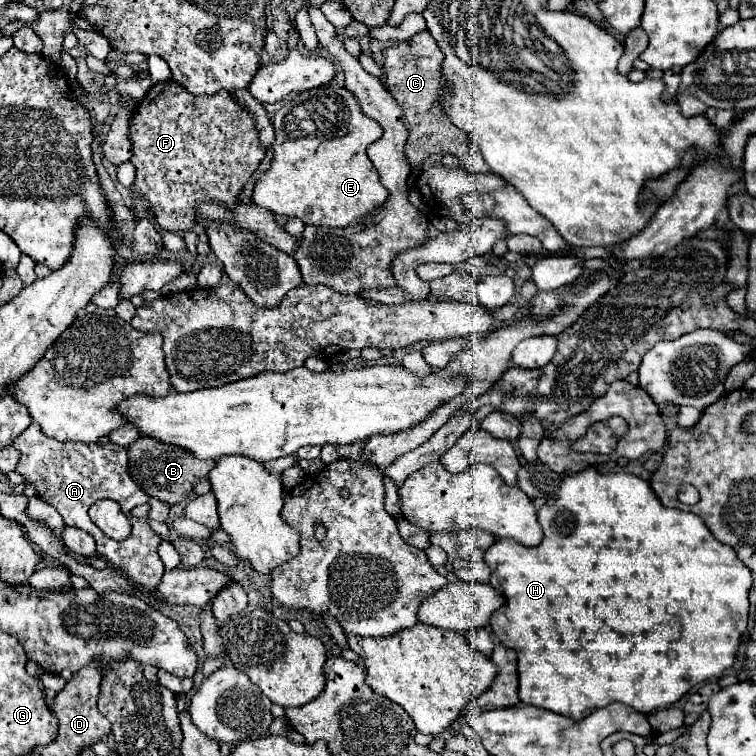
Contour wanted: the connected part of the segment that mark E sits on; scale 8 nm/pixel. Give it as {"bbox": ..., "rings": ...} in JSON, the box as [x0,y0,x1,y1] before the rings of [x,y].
{"bbox":[252,82,388,226],"rings":[[[336,82],[320,88],[312,88],[292,96],[272,120],[276,142],[272,146],[272,168],[256,182],[252,200],[254,204],[288,218],[300,218],[304,224],[316,226],[354,226],[376,214],[386,202],[388,190],[380,184],[374,164],[368,160],[366,148],[382,136],[382,128],[376,120],[368,118],[358,104],[358,98]]]}

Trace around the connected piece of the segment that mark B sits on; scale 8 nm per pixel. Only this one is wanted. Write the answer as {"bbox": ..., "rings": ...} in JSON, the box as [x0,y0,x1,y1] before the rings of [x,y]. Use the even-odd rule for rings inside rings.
{"bbox":[128,436,216,504],"rings":[[[142,436],[136,442],[132,442],[132,450],[128,446],[128,456],[130,456],[130,476],[144,488],[144,492],[168,504],[184,502],[192,492],[194,484],[202,478],[208,478],[210,470],[216,466],[214,460],[200,460],[192,456],[192,452],[186,452],[184,448],[164,444],[150,436]]]}

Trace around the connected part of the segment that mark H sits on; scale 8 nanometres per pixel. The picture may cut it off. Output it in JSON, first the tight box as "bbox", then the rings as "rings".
{"bbox":[486,468,752,720],"rings":[[[586,468],[582,472],[562,478],[558,492],[538,510],[538,522],[544,530],[544,538],[538,546],[528,548],[516,542],[500,540],[500,548],[490,546],[486,552],[486,562],[494,568],[490,584],[506,600],[504,606],[492,614],[490,628],[504,646],[514,648],[518,654],[518,694],[524,704],[544,708],[572,720],[582,720],[590,714],[590,708],[604,708],[610,702],[624,702],[638,712],[650,714],[654,710],[674,704],[692,686],[710,678],[718,678],[724,674],[724,670],[732,668],[740,648],[740,638],[748,624],[748,592],[752,588],[752,572],[736,556],[734,548],[720,544],[712,536],[712,532],[708,532],[700,516],[684,510],[664,510],[650,484],[638,476],[625,472],[601,473],[594,468]]]}

